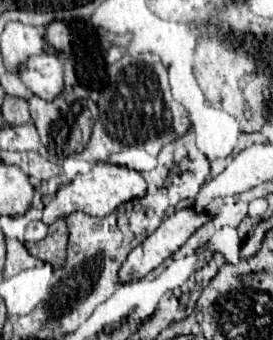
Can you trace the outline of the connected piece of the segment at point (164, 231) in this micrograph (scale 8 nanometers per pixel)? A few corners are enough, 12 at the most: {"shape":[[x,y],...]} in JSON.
{"shape":[[195,208],[167,216],[131,250],[119,278],[131,282],[173,256],[211,216]]}

